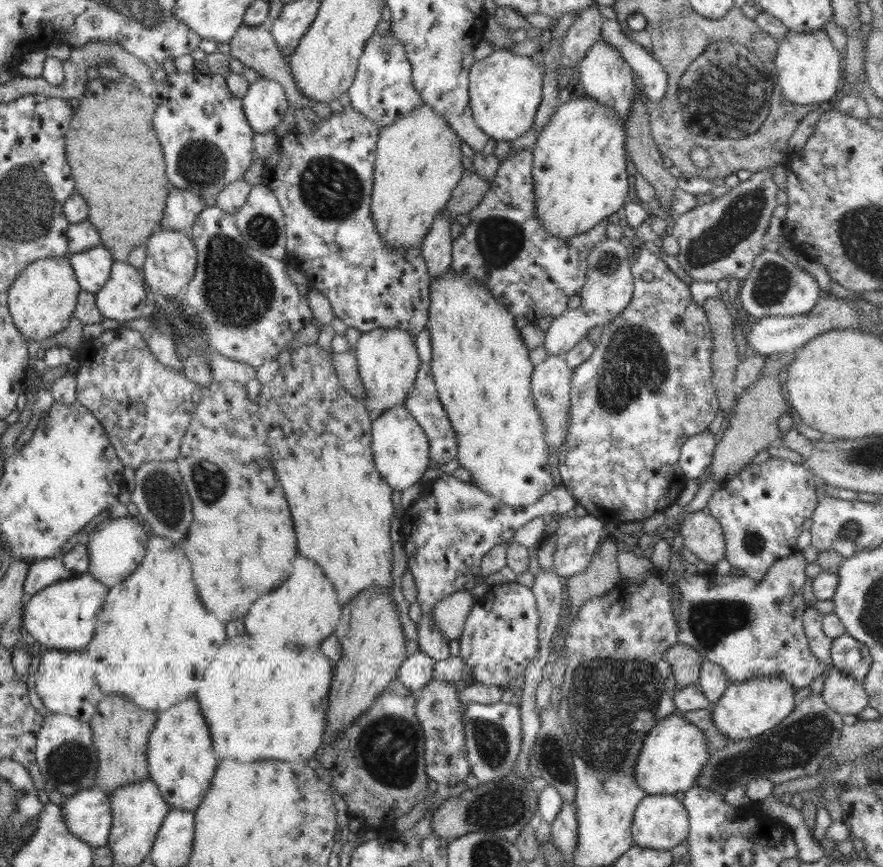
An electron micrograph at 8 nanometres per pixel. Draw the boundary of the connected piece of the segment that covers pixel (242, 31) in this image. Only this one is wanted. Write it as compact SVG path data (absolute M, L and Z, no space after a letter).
M242 23L238 27L236 34L228 43L230 45L230 56L234 58L234 62L240 60L246 68L253 68L260 77L275 80L278 84L281 84L282 88L285 90L287 101L289 102L289 108L285 112L283 120L278 124L278 127L274 129L274 134L278 138L285 136L286 132L295 132L294 114L297 108L312 110L314 115L321 119L326 119L333 114L329 103L316 102L315 100L312 101L309 98L306 98L304 93L295 85L295 80L291 75L289 65L284 62L284 54L282 54L281 50L278 48L270 29L264 29L261 25L248 25Z

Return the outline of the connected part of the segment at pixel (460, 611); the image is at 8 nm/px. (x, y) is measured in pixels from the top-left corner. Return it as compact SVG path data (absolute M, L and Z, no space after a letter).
M461 589L453 592L448 598L440 600L440 604L434 608L432 620L446 640L450 641L462 635L464 624L476 599L470 591Z

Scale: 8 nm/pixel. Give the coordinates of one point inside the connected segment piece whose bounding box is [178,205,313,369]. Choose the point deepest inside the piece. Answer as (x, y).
(249, 308)

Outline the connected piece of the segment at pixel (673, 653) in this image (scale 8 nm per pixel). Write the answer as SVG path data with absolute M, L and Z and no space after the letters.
M681 643L674 644L666 651L665 657L674 673L676 690L699 682L700 670L705 660L693 647Z

